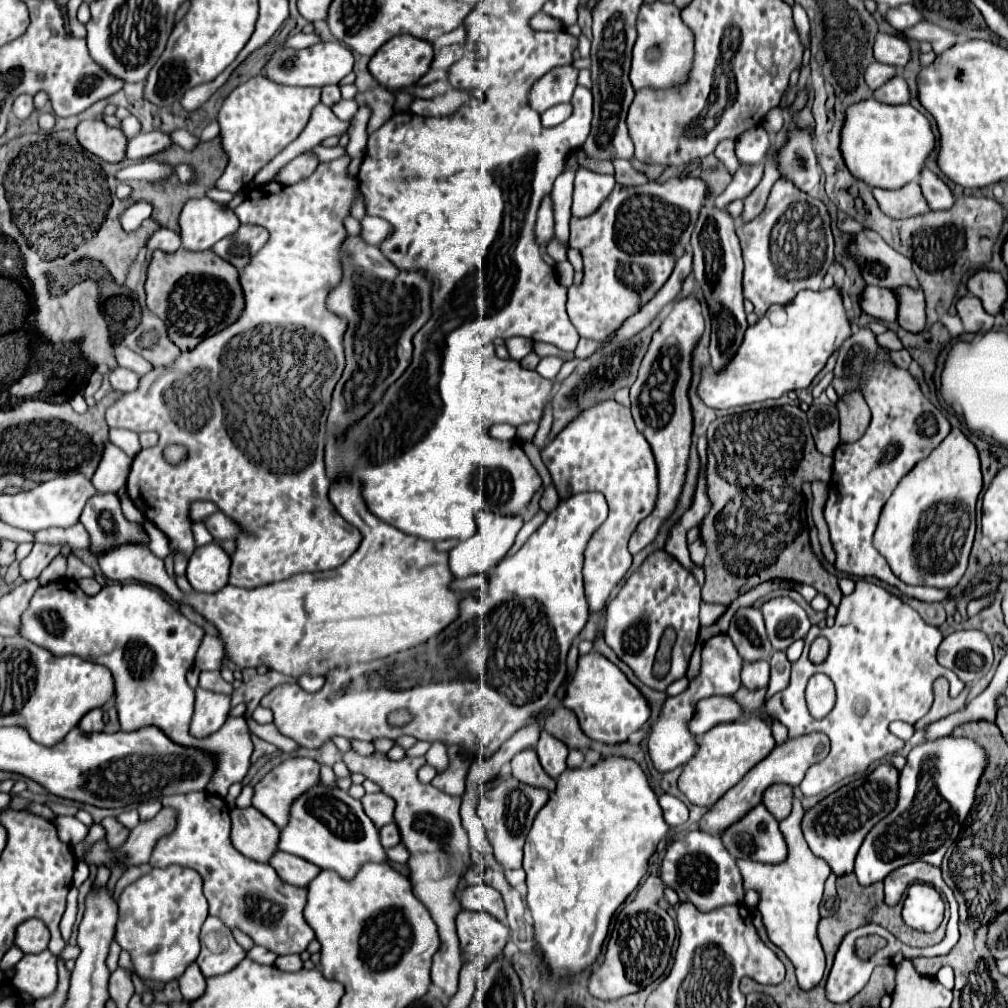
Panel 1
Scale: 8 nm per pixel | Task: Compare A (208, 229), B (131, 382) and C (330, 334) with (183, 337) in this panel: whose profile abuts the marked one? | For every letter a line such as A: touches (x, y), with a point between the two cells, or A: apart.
A: touches (195, 251)
B: apart
C: touches (231, 322)

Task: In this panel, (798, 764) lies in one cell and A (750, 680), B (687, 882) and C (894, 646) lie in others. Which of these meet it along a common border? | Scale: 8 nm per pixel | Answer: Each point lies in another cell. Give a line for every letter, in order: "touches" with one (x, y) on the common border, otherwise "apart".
A: apart
B: touches (708, 832)
C: touches (823, 758)

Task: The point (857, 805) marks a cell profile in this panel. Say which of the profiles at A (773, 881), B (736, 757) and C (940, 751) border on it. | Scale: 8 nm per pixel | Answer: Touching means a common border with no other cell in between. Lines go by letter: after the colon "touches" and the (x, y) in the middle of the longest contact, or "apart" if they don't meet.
A: touches (809, 848)
B: apart
C: touches (891, 810)

